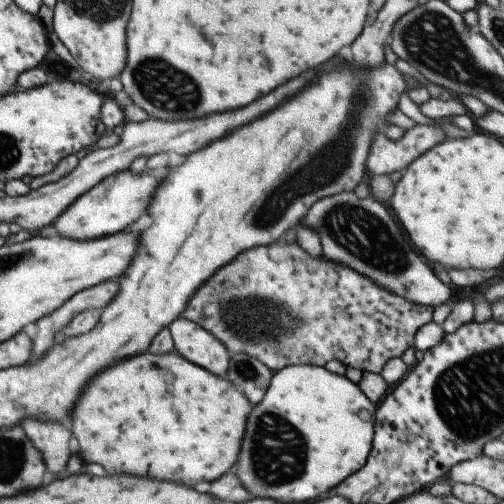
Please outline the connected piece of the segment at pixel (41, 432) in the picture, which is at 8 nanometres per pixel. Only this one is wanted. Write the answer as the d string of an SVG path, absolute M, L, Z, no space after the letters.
M25 420L21 424L25 436L31 440L35 450L43 456L45 470L51 472L55 478L65 470L69 460L69 430L59 424L47 424L39 420Z

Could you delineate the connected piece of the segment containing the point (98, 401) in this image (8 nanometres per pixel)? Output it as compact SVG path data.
M145 352L103 370L87 384L87 392L83 392L71 414L73 434L85 462L101 464L107 474L133 474L195 486L197 482L217 480L235 464L249 402L231 382L201 370L175 352L163 356Z

